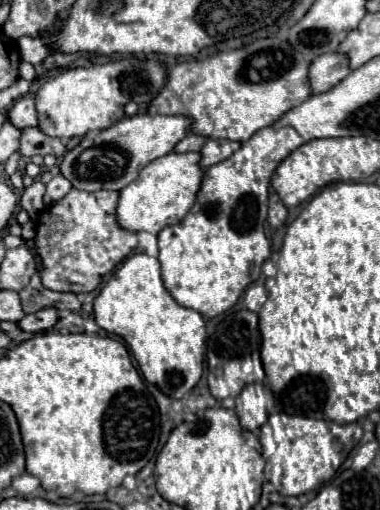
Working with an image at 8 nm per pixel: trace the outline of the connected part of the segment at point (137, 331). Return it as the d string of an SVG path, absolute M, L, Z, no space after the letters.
M147 253L129 255L111 273L93 302L93 318L107 333L115 333L129 345L143 377L165 395L181 399L203 375L205 321L187 307L181 307L163 287L159 261Z

